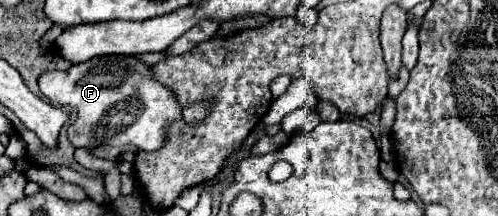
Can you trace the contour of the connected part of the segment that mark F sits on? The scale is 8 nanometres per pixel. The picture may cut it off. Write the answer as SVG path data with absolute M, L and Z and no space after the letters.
M103 55L79 65L71 65L67 71L47 71L39 77L37 83L39 91L53 105L67 105L73 111L73 123L69 125L67 135L75 147L83 149L133 145L141 151L155 151L165 141L163 135L167 121L181 117L181 107L175 101L177 97L169 89L159 85L159 81L151 77L151 69L133 55Z

